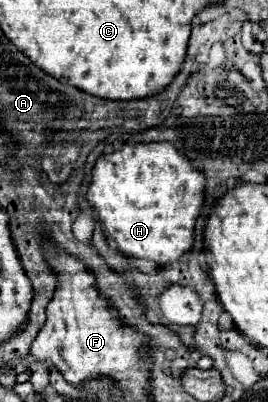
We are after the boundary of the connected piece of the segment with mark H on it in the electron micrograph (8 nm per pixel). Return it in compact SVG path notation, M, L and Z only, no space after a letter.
M124 143L122 149L96 159L86 199L102 223L108 243L112 241L116 249L128 257L148 259L166 267L178 261L180 255L192 247L194 221L202 207L204 183L204 175L196 171L170 143Z

